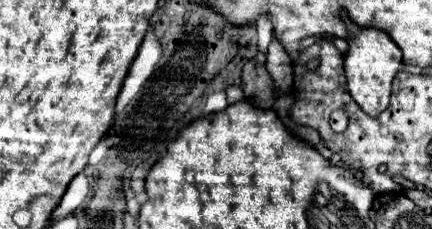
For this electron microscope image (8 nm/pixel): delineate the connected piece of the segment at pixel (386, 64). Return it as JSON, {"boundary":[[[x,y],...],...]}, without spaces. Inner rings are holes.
{"boundary":[[[344,19],[344,23],[348,25],[348,51],[344,55],[344,71],[346,71],[346,79],[348,79],[348,89],[350,89],[350,95],[352,99],[360,105],[360,109],[372,117],[380,115],[386,107],[388,107],[388,99],[390,99],[390,85],[392,85],[392,79],[394,75],[404,69],[404,63],[402,63],[402,51],[400,47],[382,31],[382,29],[376,29],[376,27],[358,27],[356,23],[348,23],[348,19]]]}

